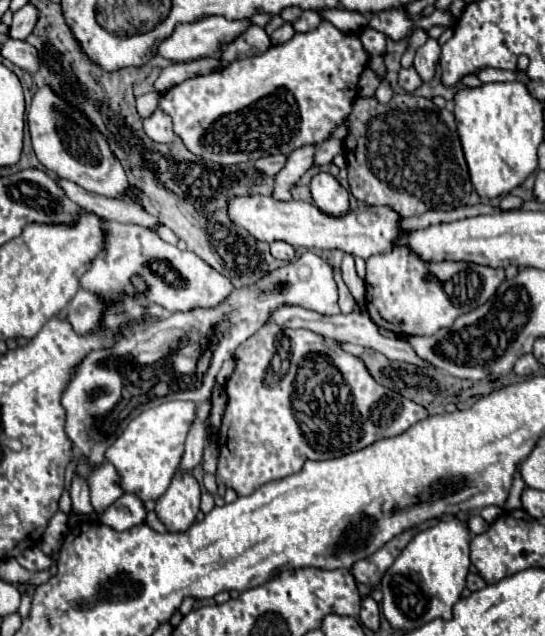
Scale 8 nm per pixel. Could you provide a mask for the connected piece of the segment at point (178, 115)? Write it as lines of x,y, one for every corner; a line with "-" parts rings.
323,21
319,29
297,33
281,45
271,45
265,53
251,59
233,61
227,67
187,79
161,95
159,107
171,115
173,131
183,139
185,147
221,165
255,161
265,155
291,153
303,145
321,145
329,139
333,127
349,117
357,97
357,81
369,63
357,35
349,35

